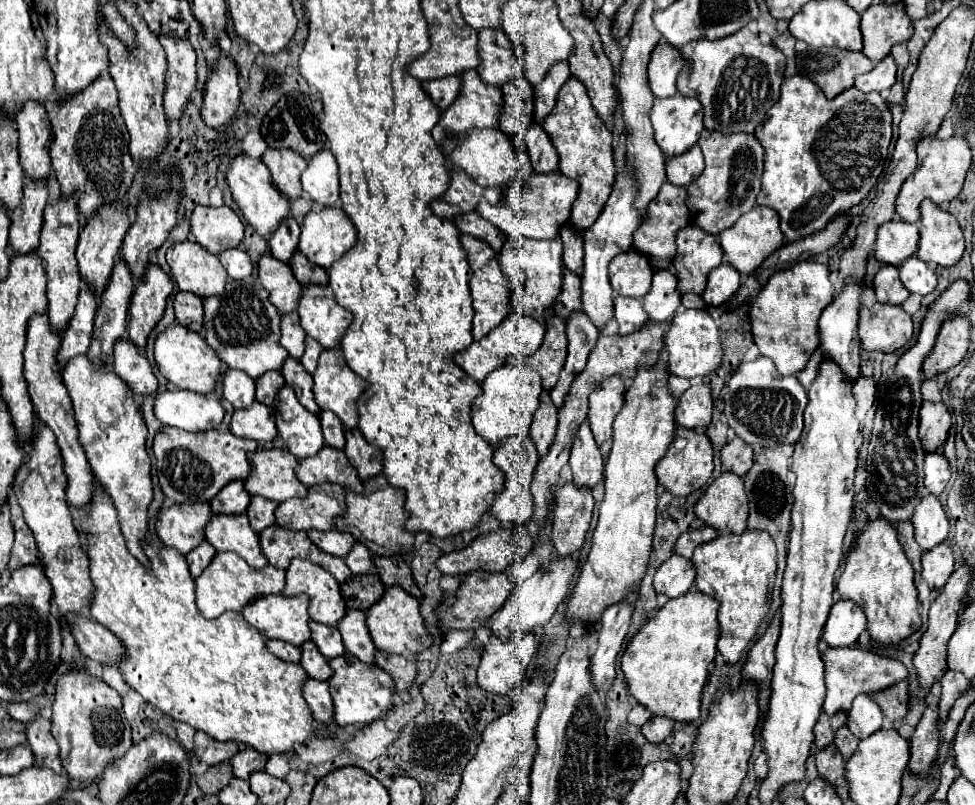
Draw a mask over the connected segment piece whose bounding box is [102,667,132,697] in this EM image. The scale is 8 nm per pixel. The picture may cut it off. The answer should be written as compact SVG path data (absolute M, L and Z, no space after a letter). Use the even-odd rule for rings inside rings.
M104 667L104 671L102 671L102 679L104 679L106 685L110 685L112 689L116 689L122 697L124 697L128 691L132 691L130 685L122 679L122 675L120 675L120 671L118 671L116 667Z

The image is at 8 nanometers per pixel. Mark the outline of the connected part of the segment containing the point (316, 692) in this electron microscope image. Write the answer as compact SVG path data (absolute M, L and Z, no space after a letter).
M310 679L304 685L304 699L312 709L312 715L318 723L332 723L330 715L334 713L332 697L330 697L330 687L326 681Z

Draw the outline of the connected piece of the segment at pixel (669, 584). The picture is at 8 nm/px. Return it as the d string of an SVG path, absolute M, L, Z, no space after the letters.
M674 555L658 567L654 575L654 587L658 593L666 593L668 597L680 597L692 589L694 579L694 563L682 555Z

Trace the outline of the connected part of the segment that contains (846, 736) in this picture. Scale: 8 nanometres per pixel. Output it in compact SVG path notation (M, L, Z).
M848 727L838 729L838 735L836 735L834 743L840 749L840 753L844 755L844 759L850 759L854 755L854 749L858 747L858 739L848 731Z

